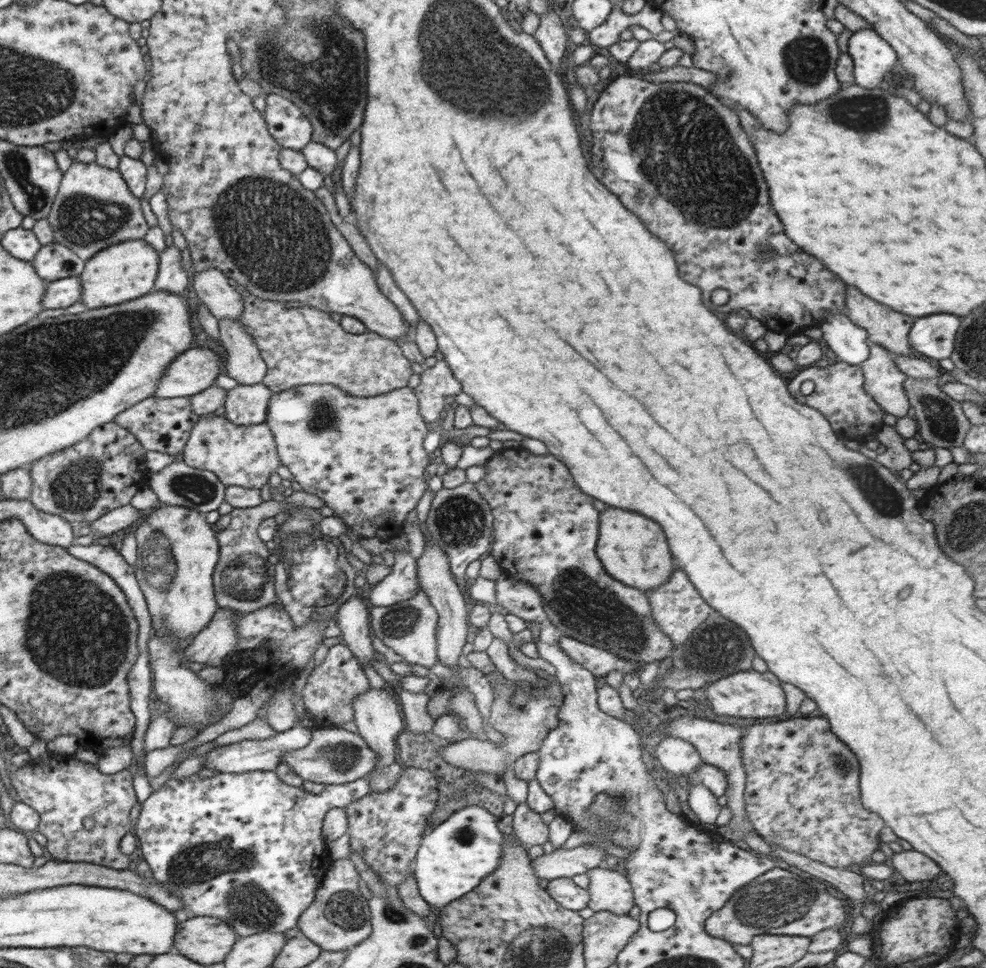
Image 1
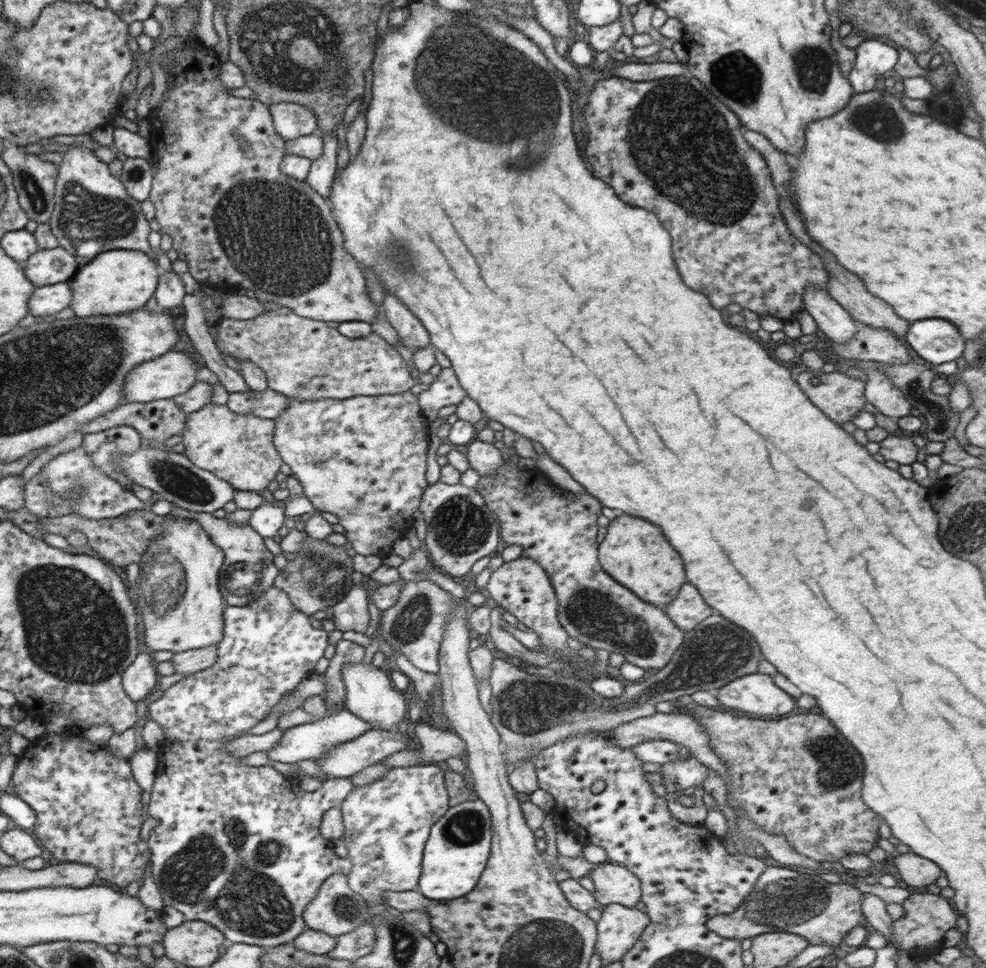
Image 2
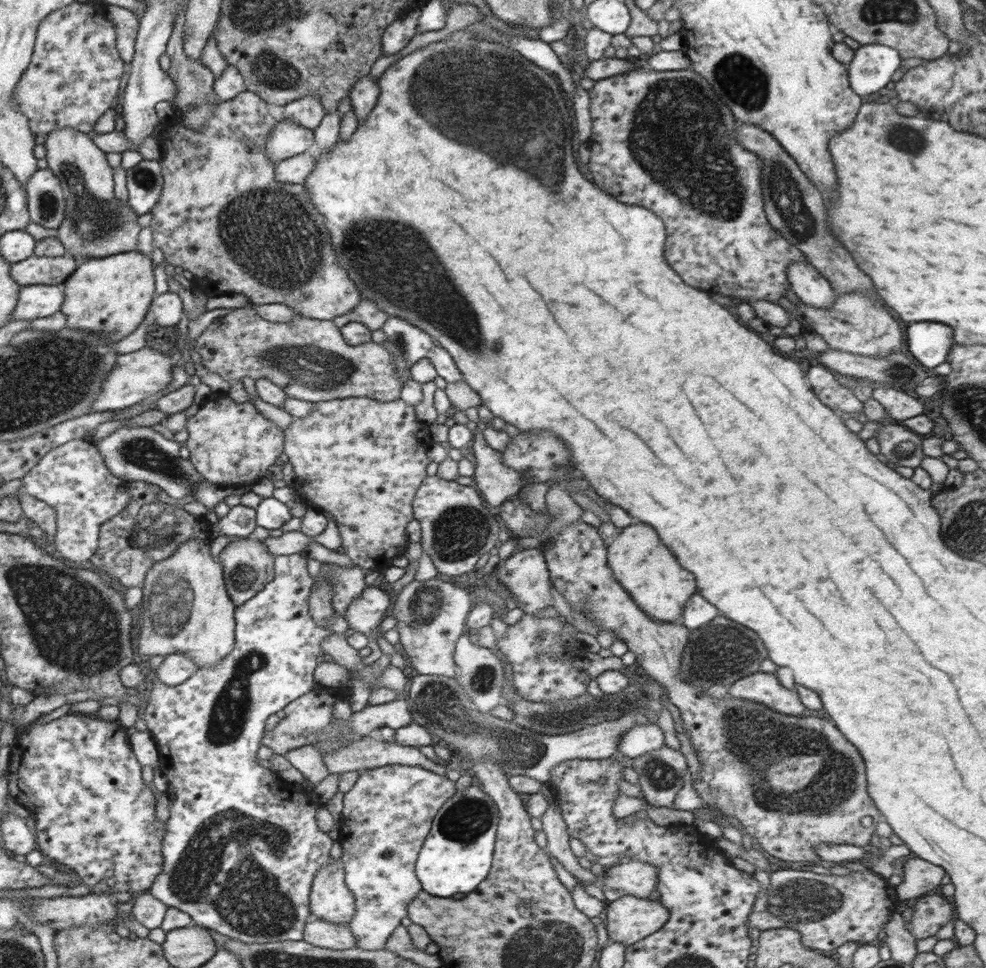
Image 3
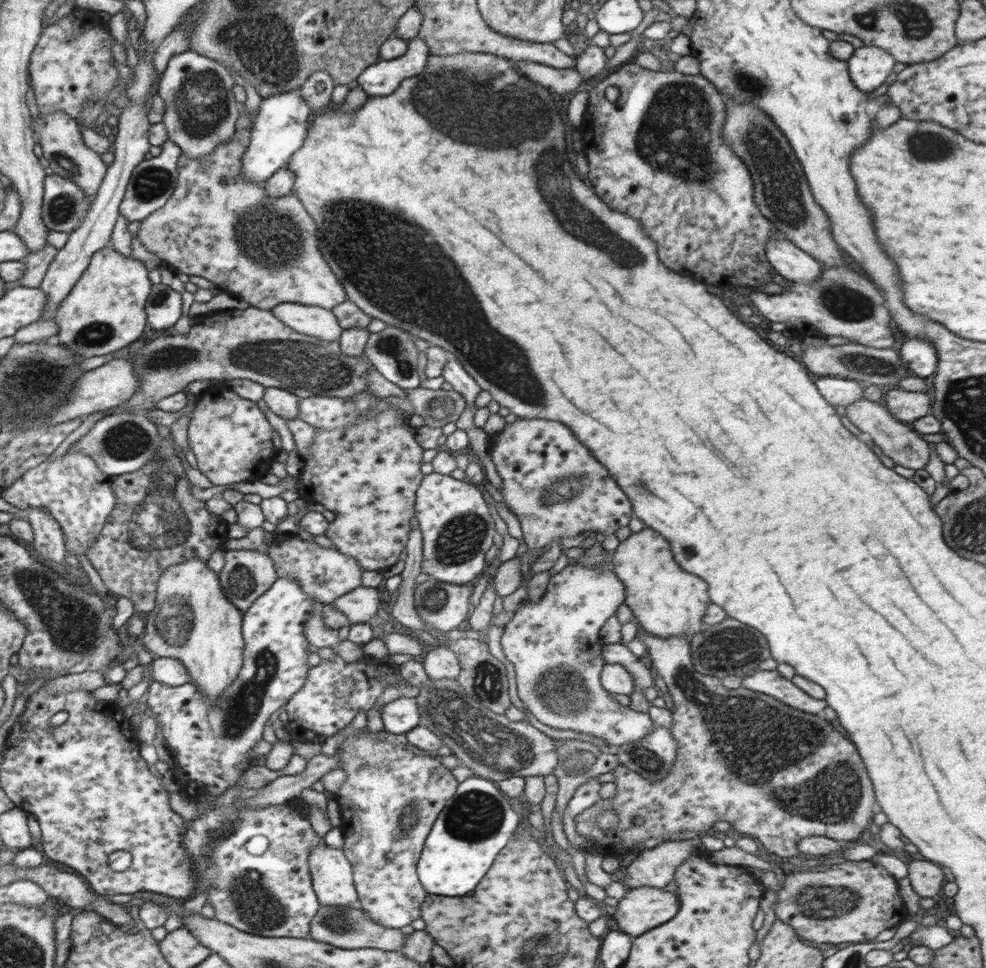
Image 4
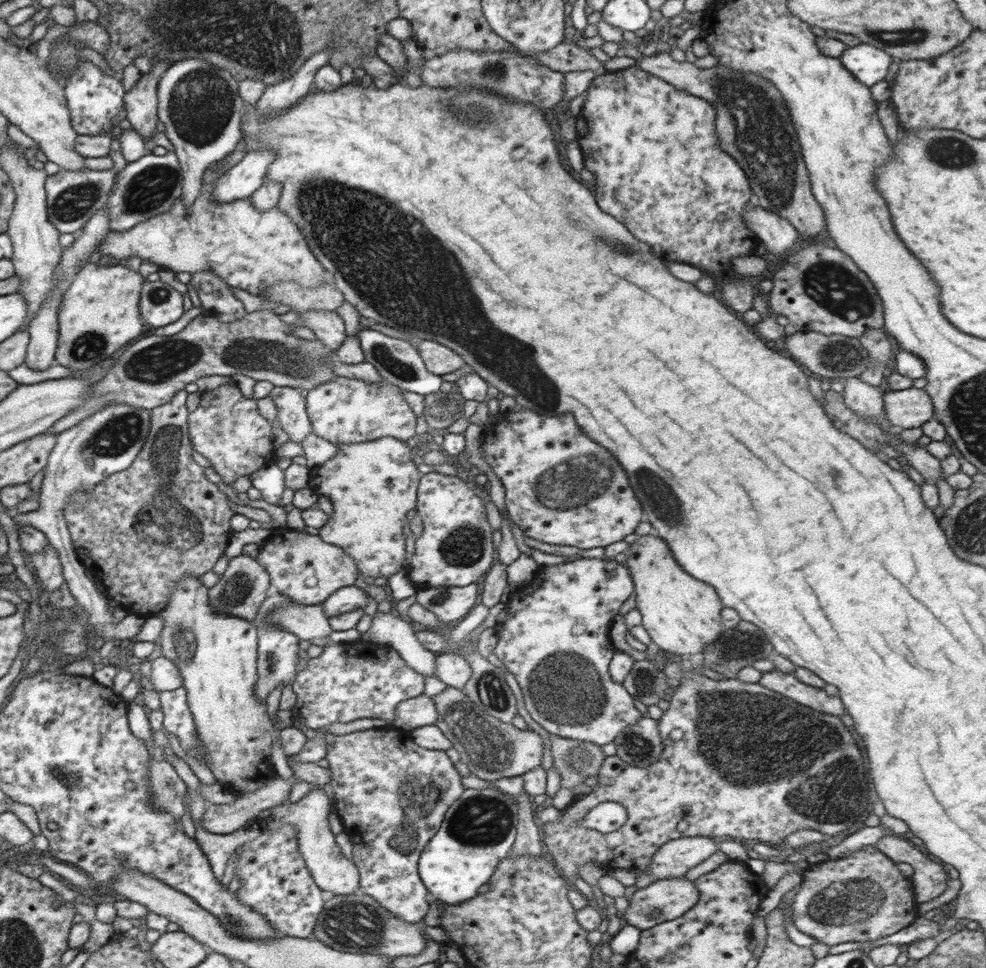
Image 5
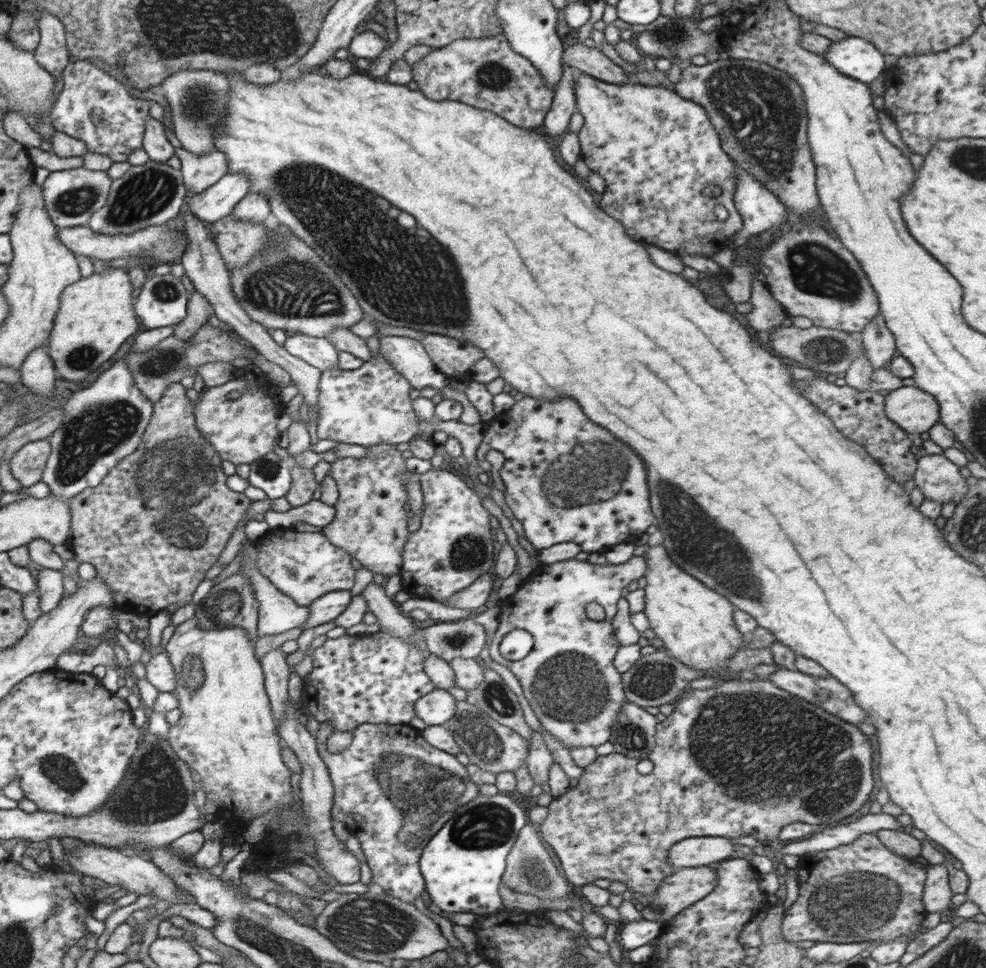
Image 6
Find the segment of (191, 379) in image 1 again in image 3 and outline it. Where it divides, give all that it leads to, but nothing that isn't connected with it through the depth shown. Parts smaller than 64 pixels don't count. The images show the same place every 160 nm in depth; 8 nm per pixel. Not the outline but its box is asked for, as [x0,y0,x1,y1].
[91,346,173,412]

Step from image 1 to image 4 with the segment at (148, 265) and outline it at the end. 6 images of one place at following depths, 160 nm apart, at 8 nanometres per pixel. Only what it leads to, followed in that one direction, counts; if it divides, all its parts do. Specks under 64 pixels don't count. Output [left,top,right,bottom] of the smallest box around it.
[54,245,150,362]

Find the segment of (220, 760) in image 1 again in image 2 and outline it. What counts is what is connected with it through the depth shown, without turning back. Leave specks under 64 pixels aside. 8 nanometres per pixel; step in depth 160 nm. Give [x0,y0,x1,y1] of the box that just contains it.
[266,708,372,764]

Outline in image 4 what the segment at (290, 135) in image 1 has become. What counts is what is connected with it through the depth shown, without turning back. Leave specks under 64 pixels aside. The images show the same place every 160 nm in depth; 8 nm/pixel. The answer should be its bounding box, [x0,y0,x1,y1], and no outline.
[301,71,335,114]

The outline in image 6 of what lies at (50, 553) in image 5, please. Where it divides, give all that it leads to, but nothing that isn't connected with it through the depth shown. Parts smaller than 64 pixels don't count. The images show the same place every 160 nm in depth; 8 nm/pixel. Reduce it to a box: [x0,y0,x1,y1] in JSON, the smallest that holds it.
[36,567,64,614]

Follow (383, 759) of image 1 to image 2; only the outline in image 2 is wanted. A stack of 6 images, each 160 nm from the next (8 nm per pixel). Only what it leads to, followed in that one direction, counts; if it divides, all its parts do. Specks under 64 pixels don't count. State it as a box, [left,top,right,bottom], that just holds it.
[342,663,406,730]

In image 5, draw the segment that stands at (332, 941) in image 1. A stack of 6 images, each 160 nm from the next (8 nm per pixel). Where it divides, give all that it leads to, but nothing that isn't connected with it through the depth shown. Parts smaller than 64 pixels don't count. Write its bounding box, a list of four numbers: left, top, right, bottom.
[258,790,359,896]

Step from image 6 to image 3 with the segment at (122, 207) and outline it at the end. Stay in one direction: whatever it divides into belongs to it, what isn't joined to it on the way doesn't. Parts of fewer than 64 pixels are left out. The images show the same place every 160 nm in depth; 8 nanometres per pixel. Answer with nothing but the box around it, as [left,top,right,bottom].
[126,161,164,214]

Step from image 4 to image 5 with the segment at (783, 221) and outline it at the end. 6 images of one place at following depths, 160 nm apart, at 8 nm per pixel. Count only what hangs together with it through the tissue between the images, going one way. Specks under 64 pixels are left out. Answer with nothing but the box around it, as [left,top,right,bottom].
[636,51,827,237]

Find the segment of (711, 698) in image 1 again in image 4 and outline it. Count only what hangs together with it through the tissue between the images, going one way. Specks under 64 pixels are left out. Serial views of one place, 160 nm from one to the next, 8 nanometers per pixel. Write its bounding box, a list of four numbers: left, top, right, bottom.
[741,670,827,714]

